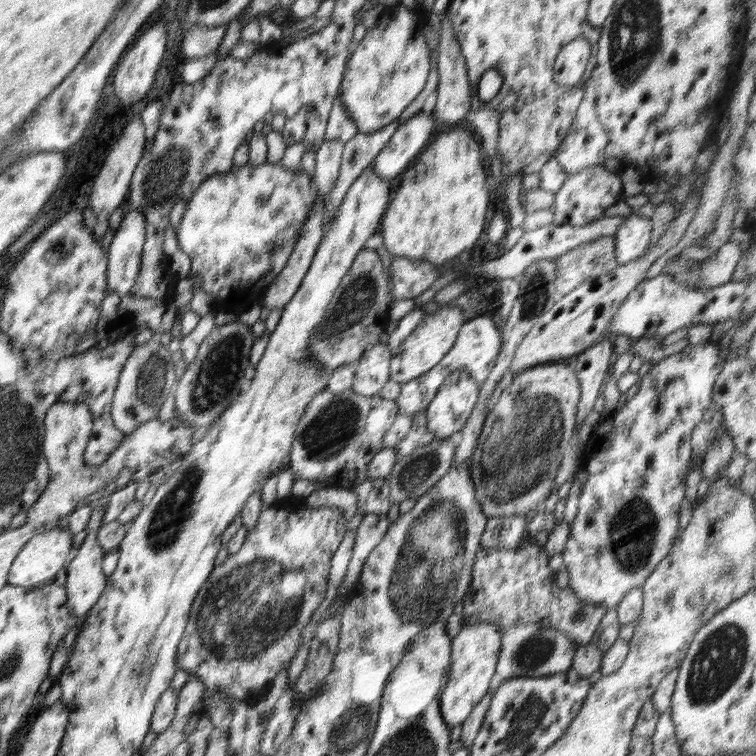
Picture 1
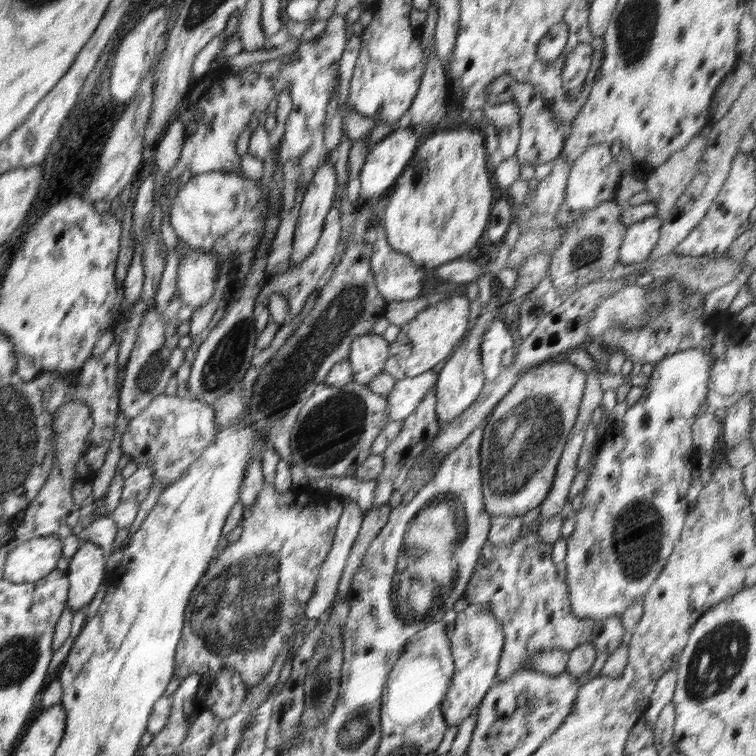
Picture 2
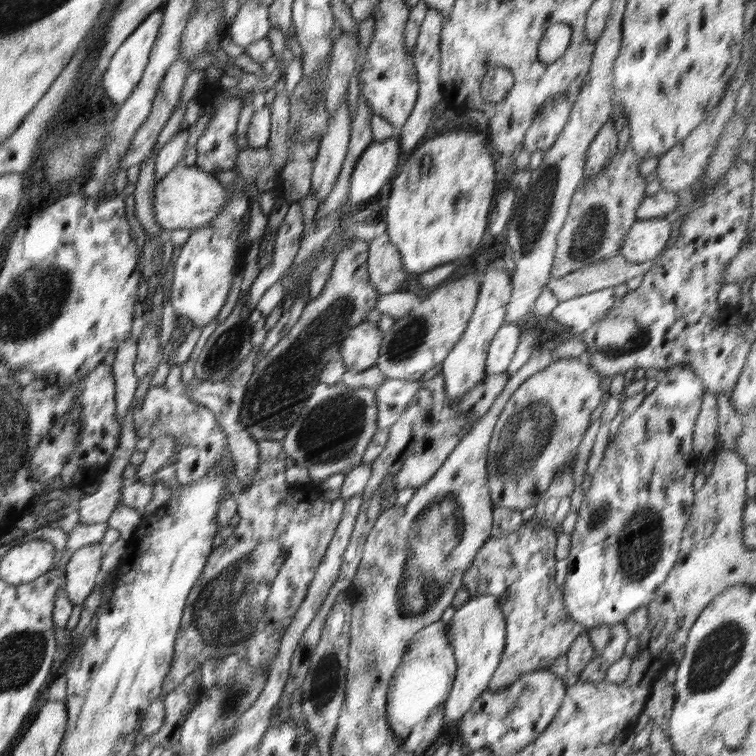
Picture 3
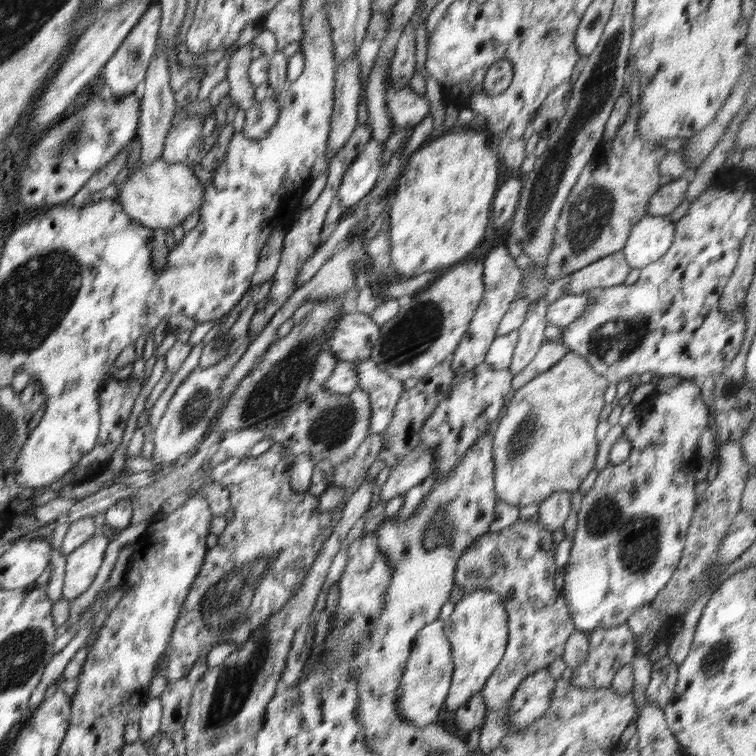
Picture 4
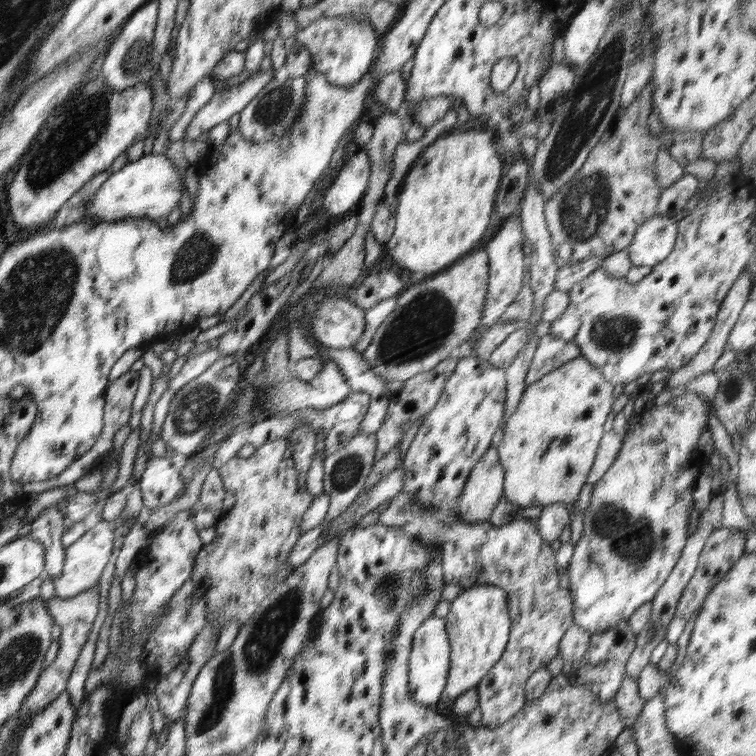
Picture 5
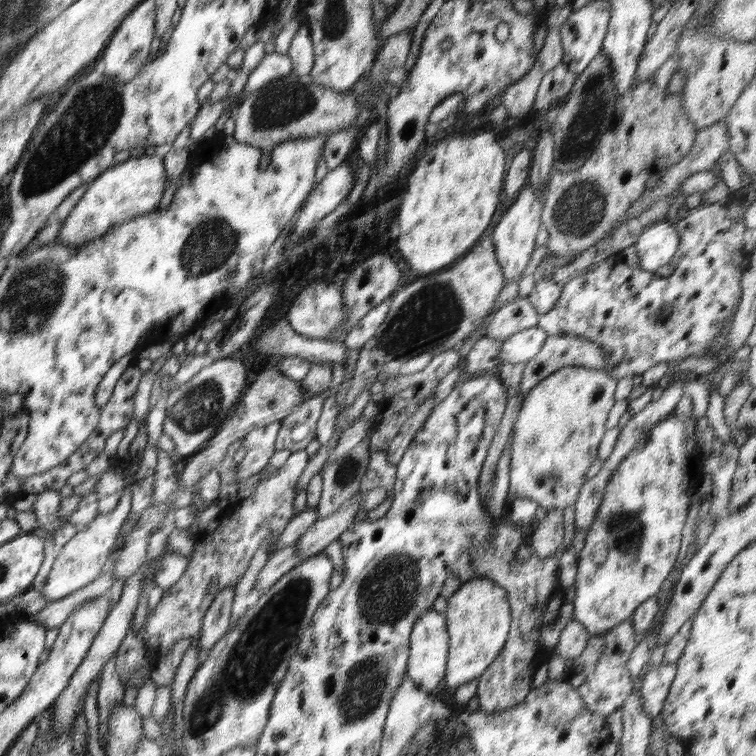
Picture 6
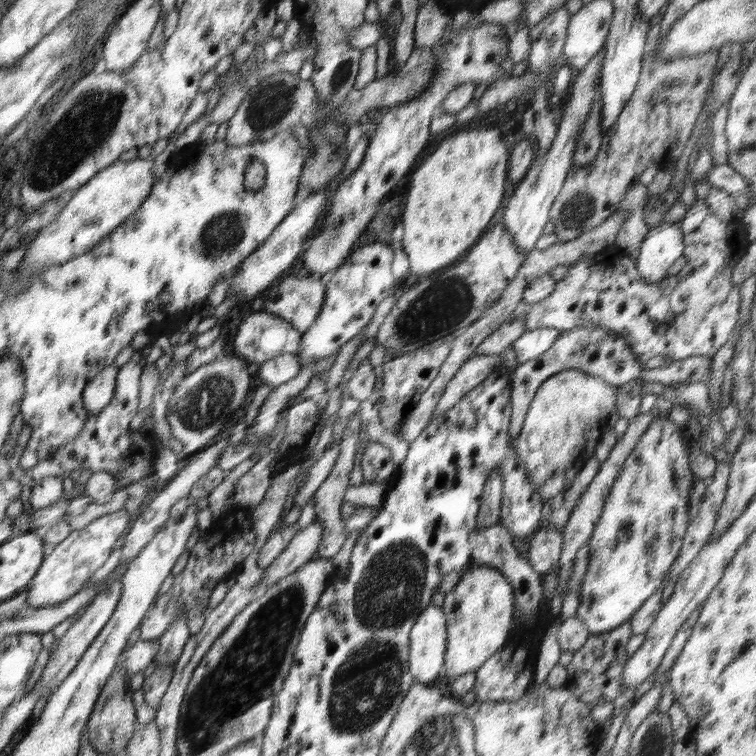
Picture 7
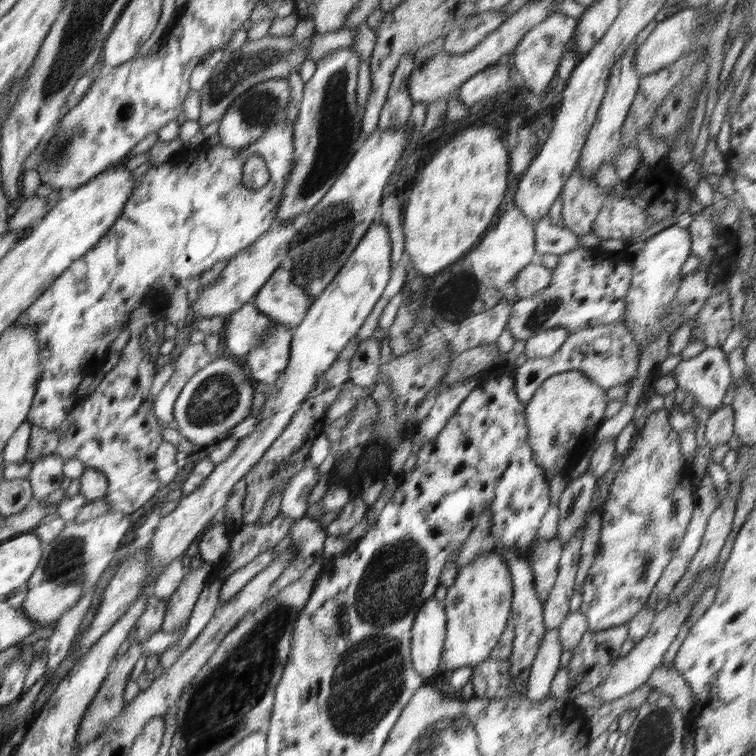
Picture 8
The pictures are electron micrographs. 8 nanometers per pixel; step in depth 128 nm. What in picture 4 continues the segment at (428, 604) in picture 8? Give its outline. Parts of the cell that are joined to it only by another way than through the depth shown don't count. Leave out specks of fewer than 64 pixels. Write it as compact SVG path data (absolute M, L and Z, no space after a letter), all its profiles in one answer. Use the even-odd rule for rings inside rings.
M439 618L419 630L415 636L410 656L400 679L400 686L398 686L397 709L399 716L408 722L413 722L416 726L428 726L432 722L436 722L438 713L444 708L445 698L447 697L452 680L454 668L451 653L452 645L449 638L446 638L443 623L444 620Z

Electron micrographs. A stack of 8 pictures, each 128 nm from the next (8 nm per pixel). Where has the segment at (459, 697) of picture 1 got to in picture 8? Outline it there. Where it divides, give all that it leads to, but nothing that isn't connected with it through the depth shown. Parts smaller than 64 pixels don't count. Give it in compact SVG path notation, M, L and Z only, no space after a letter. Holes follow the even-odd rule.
M494 552L480 554L457 573L444 600L447 631L441 661L436 671L438 678L444 678L444 668L448 674L452 674L457 668L473 668L489 658L488 655L498 644L510 618L513 599L511 580L507 562Z

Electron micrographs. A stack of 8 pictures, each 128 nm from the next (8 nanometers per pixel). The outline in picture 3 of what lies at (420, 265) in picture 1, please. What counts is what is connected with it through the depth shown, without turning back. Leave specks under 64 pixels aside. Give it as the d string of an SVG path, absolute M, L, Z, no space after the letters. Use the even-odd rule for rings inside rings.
M387 233L374 237L369 244L367 263L369 281L379 294L392 294L393 292L400 291L400 288L404 286L408 273L403 269L401 254L398 252L397 247L389 241Z

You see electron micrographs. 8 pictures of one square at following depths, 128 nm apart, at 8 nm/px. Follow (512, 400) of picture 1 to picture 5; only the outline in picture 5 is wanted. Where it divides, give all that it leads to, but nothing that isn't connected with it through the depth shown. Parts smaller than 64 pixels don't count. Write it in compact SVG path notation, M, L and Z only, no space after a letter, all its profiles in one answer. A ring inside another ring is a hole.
M582 355L574 357L527 386L520 397L517 410L514 410L506 424L502 444L497 448L500 465L504 467L504 499L520 505L522 509L555 502L573 505L587 484L588 474L605 434L603 425L614 402L613 384Z

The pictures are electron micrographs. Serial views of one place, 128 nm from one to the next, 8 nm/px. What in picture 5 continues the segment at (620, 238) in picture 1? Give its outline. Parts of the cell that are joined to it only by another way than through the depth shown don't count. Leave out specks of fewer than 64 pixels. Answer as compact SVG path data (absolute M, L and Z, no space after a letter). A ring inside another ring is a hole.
M655 215L645 220L626 248L631 264L656 266L671 253L676 239L677 222L672 216Z

